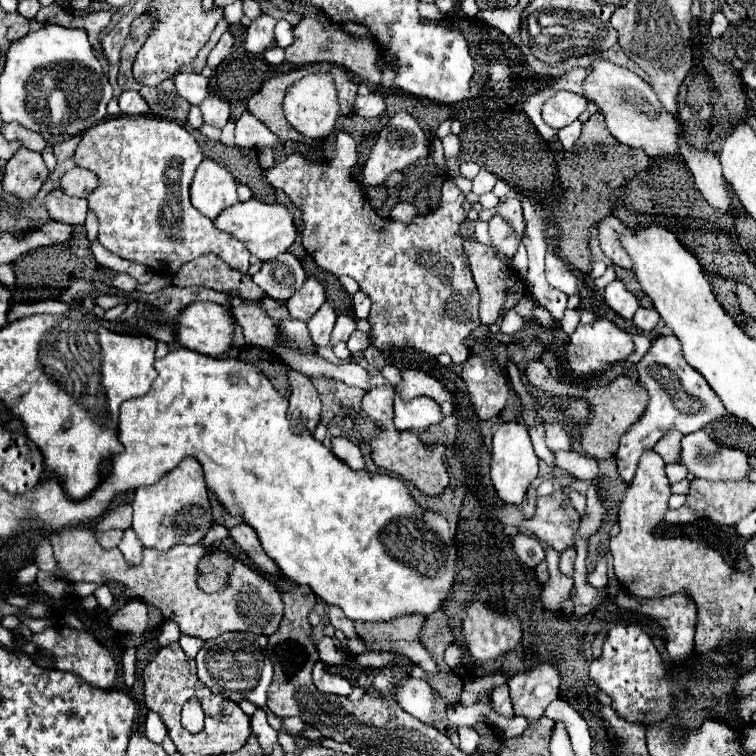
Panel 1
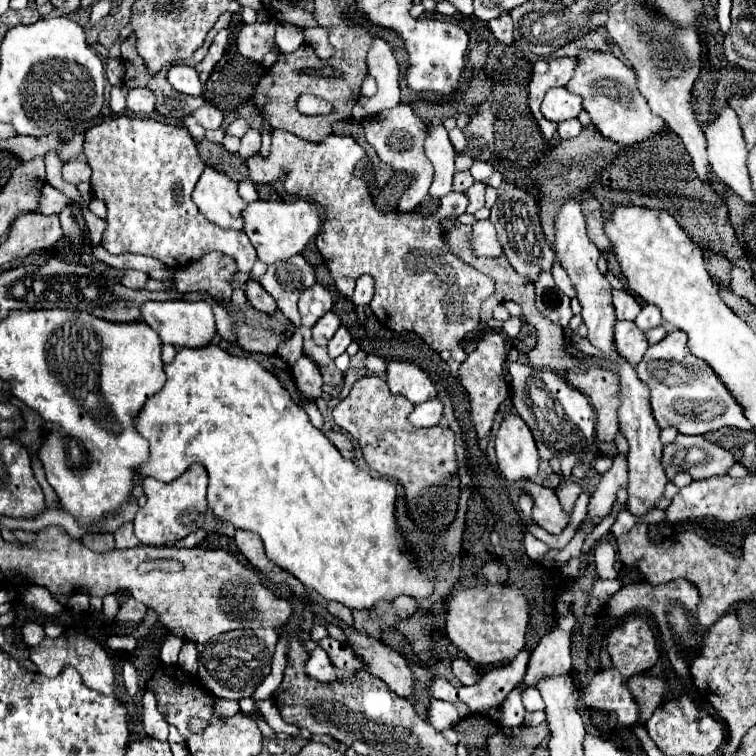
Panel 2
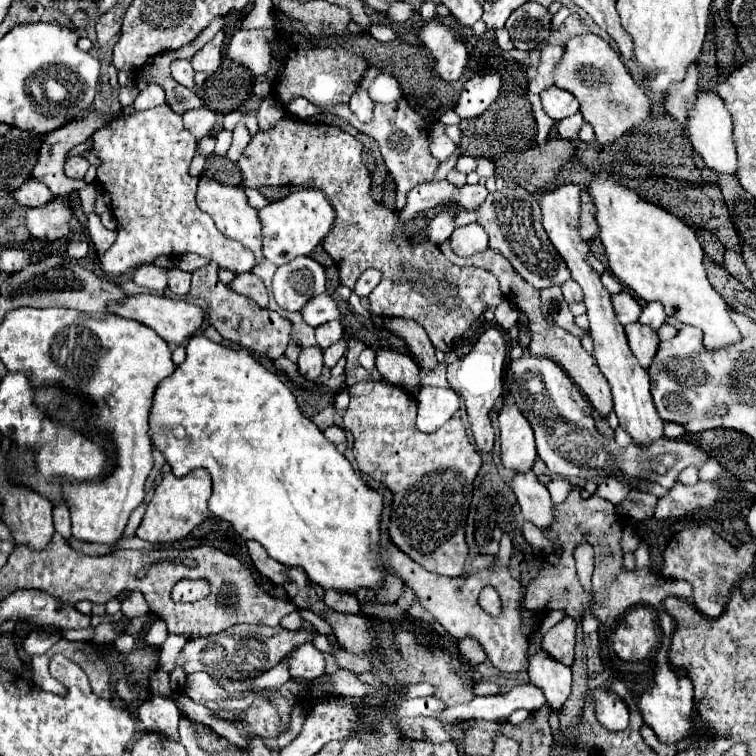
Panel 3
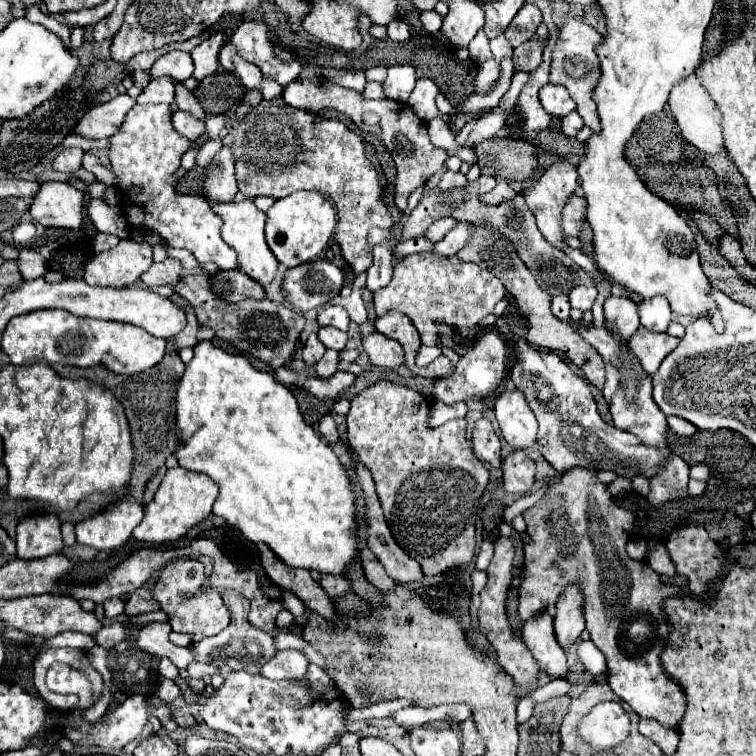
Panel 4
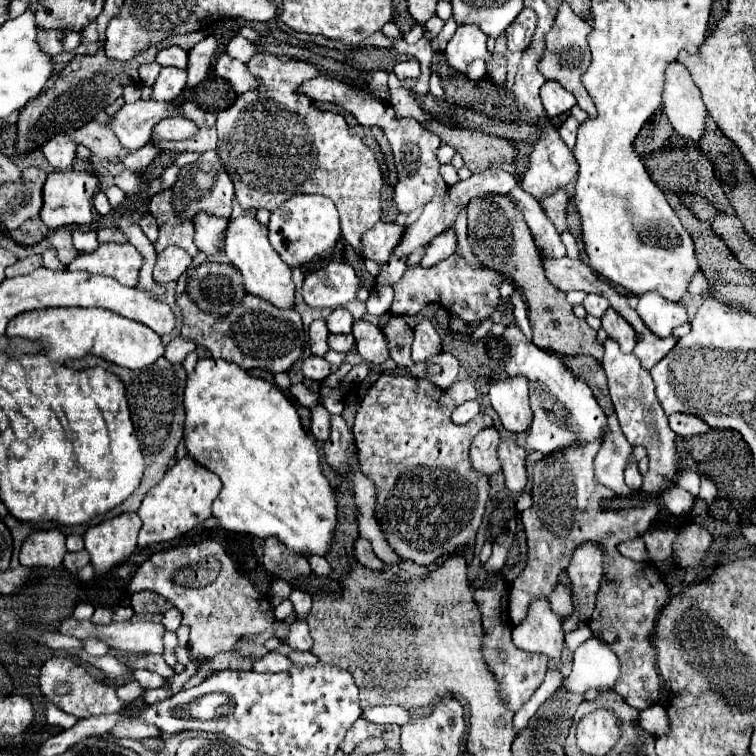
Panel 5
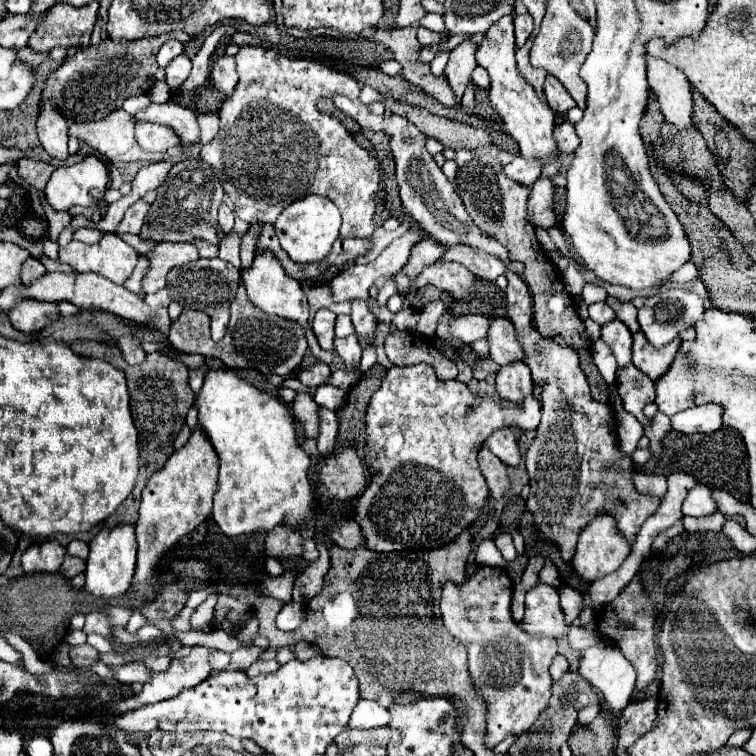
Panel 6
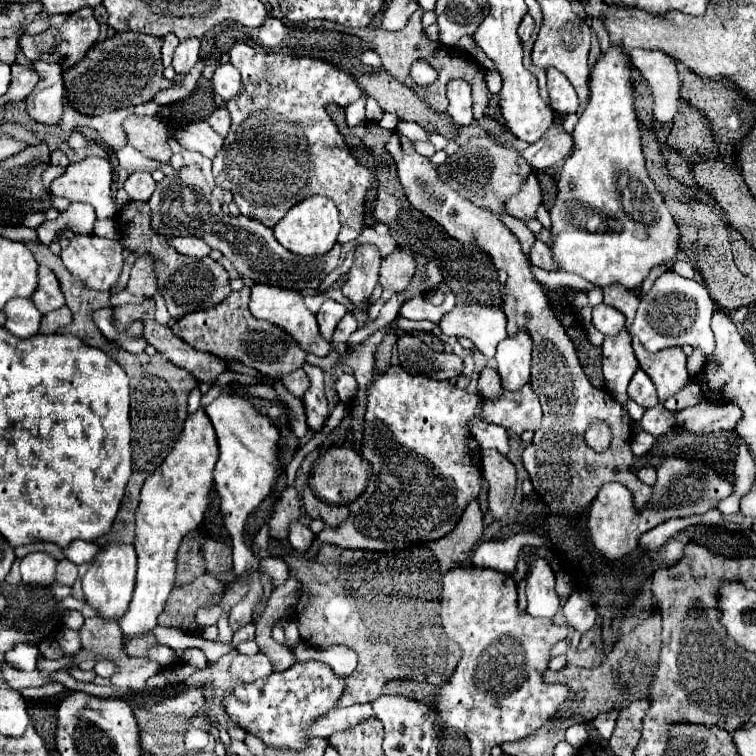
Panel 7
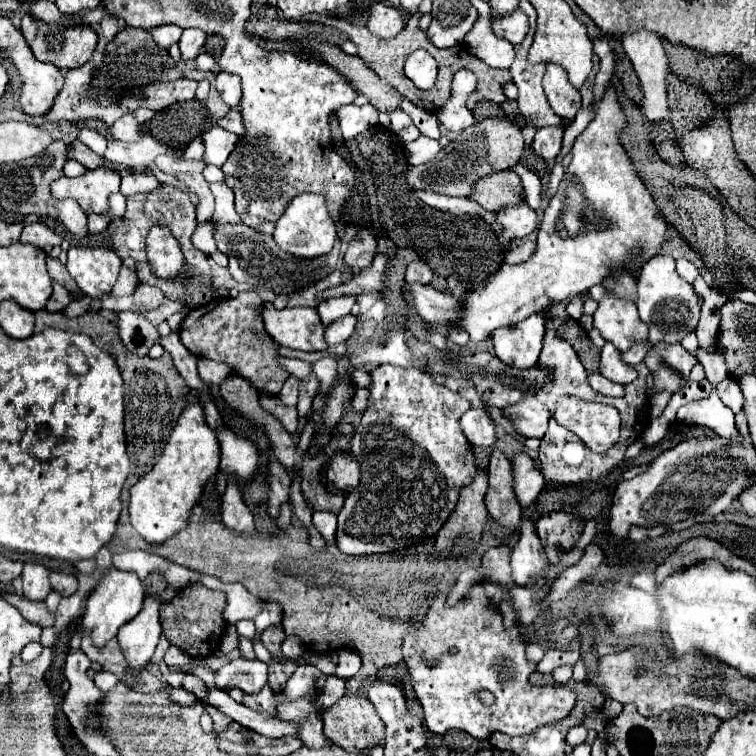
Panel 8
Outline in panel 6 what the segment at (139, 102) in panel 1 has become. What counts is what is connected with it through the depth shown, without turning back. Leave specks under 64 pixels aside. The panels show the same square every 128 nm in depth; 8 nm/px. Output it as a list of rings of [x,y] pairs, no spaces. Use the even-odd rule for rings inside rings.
[[[186,54],[176,56],[176,58],[166,66],[166,84],[168,84],[168,88],[170,88],[172,94],[174,94],[174,92],[180,88],[180,84],[188,78],[190,68],[192,68],[192,62],[190,62],[190,58],[188,58]]]

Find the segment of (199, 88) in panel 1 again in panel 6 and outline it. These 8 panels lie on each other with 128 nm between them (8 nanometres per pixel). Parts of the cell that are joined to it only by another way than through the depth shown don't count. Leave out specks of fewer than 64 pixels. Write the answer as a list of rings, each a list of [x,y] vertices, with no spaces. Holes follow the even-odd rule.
[[[168,40],[168,42],[160,48],[160,52],[158,52],[158,56],[156,56],[156,58],[158,58],[158,66],[166,68],[170,60],[174,60],[176,56],[182,54],[182,50],[184,50],[184,44],[182,44],[182,42],[178,42],[178,40]]]

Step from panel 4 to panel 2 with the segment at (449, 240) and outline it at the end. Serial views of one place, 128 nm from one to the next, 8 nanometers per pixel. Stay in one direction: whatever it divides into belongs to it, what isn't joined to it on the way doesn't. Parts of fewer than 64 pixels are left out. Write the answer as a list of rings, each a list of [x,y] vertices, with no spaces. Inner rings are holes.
[[[478,220],[472,234],[472,250],[476,256],[500,256],[502,248],[496,236],[496,228],[490,220]]]

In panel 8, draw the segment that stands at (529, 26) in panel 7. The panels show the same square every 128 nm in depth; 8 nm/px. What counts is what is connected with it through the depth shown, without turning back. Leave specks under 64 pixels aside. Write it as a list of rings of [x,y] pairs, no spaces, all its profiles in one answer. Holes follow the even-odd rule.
[[[516,10],[510,16],[504,16],[502,20],[496,20],[492,24],[492,32],[498,38],[508,40],[510,44],[520,44],[528,32],[528,16],[520,10]]]

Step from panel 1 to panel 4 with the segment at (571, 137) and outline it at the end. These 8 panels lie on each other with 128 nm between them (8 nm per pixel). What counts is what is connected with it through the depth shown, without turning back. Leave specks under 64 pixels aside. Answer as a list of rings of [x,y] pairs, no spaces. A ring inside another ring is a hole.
[[[570,112],[568,116],[562,118],[562,134],[564,136],[576,136],[582,126],[584,126],[584,122],[578,112]]]

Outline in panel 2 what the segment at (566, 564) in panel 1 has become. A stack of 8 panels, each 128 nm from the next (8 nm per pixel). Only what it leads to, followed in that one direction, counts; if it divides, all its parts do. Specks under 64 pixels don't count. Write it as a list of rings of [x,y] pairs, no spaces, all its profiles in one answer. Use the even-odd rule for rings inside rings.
[[[680,330],[668,334],[664,340],[650,346],[642,362],[636,366],[640,380],[644,380],[650,390],[650,408],[658,420],[658,428],[664,430],[674,426],[680,434],[706,434],[722,426],[754,430],[714,370],[704,364],[704,360],[690,354],[686,340],[686,334]],[[618,454],[618,456],[614,458],[612,468],[610,468],[606,474],[600,476],[600,480],[598,480],[594,492],[590,494],[588,514],[586,514],[586,518],[578,524],[576,530],[584,528],[584,524],[586,524],[588,520],[598,520],[598,522],[604,520],[604,518],[610,514],[610,510],[612,510],[612,506],[614,506],[614,502],[616,502],[618,490],[626,488],[626,484],[628,484],[628,460],[626,460],[626,456]]]

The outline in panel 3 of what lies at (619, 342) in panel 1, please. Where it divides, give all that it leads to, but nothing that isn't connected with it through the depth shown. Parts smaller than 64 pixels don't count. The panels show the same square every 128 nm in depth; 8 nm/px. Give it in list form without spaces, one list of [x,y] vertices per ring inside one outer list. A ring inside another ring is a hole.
[[[639,322],[626,325],[624,330],[628,336],[628,344],[632,348],[632,354],[638,358],[638,362],[644,368],[648,368],[658,350],[658,344],[660,344],[656,331]]]

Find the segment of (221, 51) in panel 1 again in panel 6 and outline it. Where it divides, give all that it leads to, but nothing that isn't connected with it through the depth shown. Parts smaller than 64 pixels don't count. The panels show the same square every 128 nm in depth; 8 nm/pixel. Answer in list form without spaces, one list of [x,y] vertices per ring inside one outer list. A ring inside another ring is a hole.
[[[221,25],[202,44],[202,48],[198,50],[198,54],[192,58],[192,72],[188,76],[188,80],[182,84],[182,90],[194,90],[198,86],[204,84],[204,80],[207,80],[211,73],[210,56],[218,44],[218,40],[225,35],[233,35],[238,32],[235,26]]]

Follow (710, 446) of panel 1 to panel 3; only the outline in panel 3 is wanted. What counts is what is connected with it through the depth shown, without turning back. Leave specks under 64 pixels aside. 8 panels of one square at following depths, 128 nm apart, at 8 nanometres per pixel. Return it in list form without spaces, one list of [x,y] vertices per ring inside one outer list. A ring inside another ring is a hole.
[[[524,354],[522,358],[510,362],[510,372],[510,392],[516,400],[516,406],[534,430],[538,456],[556,476],[592,480],[598,476],[610,476],[616,468],[622,468],[622,472],[630,478],[642,474],[648,480],[662,484],[664,488],[672,488],[684,468],[694,466],[700,470],[708,460],[708,454],[704,450],[686,440],[660,438],[644,450],[640,450],[634,442],[624,450],[618,448],[614,440],[606,440],[596,432],[588,398],[576,388],[570,376],[550,358],[536,358]]]

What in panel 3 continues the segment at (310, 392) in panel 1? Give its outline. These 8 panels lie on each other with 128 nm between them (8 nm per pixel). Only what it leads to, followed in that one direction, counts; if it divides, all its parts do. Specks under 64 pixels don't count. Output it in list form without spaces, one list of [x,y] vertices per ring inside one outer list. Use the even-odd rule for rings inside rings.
[[[304,348],[298,356],[298,372],[310,380],[310,382],[316,382],[320,372],[322,372],[322,350],[320,348]]]

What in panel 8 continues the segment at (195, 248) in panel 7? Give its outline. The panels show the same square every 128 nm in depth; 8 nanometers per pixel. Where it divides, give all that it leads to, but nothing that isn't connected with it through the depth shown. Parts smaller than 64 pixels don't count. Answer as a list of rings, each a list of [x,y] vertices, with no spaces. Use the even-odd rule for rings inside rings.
[[[202,224],[194,230],[194,236],[192,236],[192,244],[194,248],[198,248],[200,252],[204,252],[206,256],[214,254],[216,252],[216,240],[214,240],[214,228],[212,224]]]

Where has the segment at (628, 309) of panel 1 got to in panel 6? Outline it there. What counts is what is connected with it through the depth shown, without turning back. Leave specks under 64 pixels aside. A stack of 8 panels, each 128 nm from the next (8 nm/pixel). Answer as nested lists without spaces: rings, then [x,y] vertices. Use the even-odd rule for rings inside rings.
[[[620,320],[602,326],[602,340],[612,348],[618,366],[626,366],[632,360],[632,334]]]

